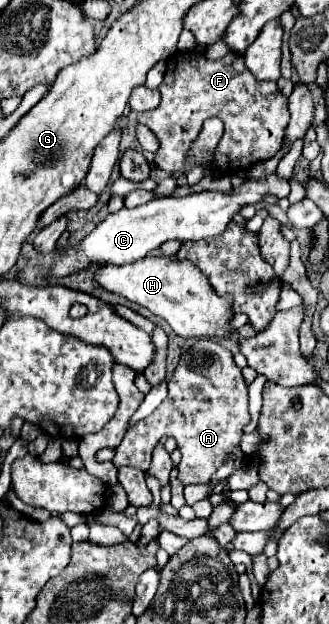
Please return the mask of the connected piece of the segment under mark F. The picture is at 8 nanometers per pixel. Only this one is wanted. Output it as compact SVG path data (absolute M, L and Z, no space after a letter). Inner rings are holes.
M177 52L167 60L167 70L161 82L161 106L137 116L161 142L153 158L153 166L175 174L185 168L185 154L191 142L201 132L207 118L217 116L225 124L225 134L215 150L219 172L235 174L255 162L269 160L283 144L289 124L287 98L277 90L275 82L259 82L245 66L243 54L227 54L219 60L207 60L200 52Z

